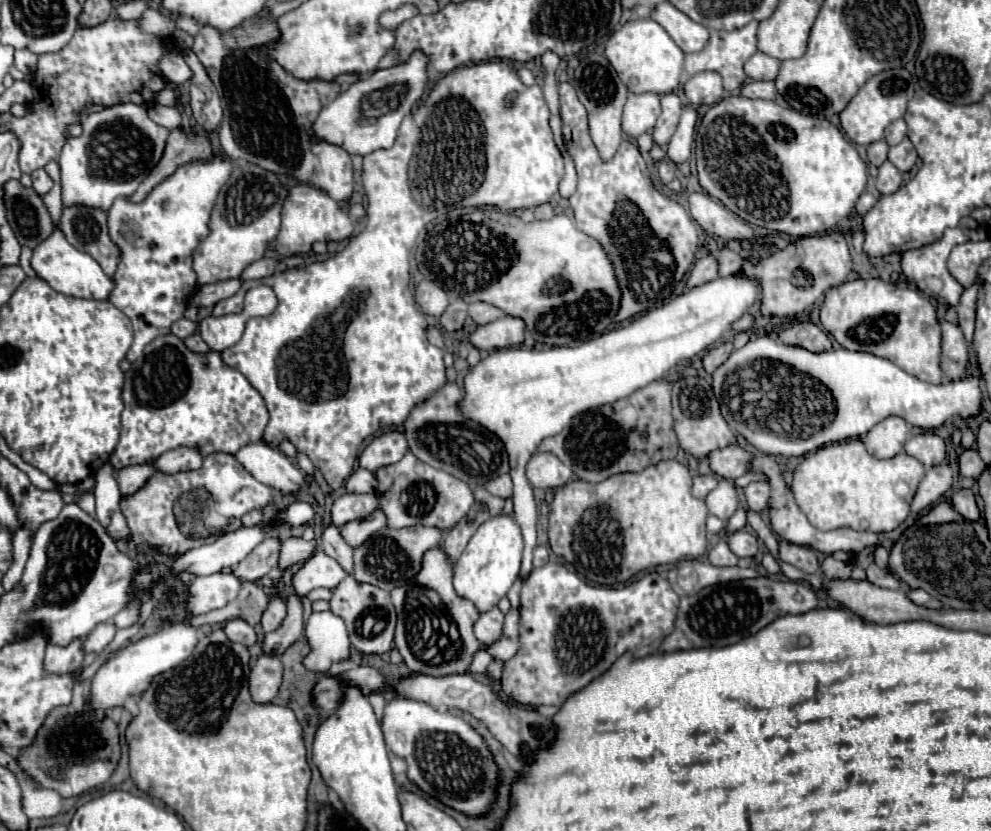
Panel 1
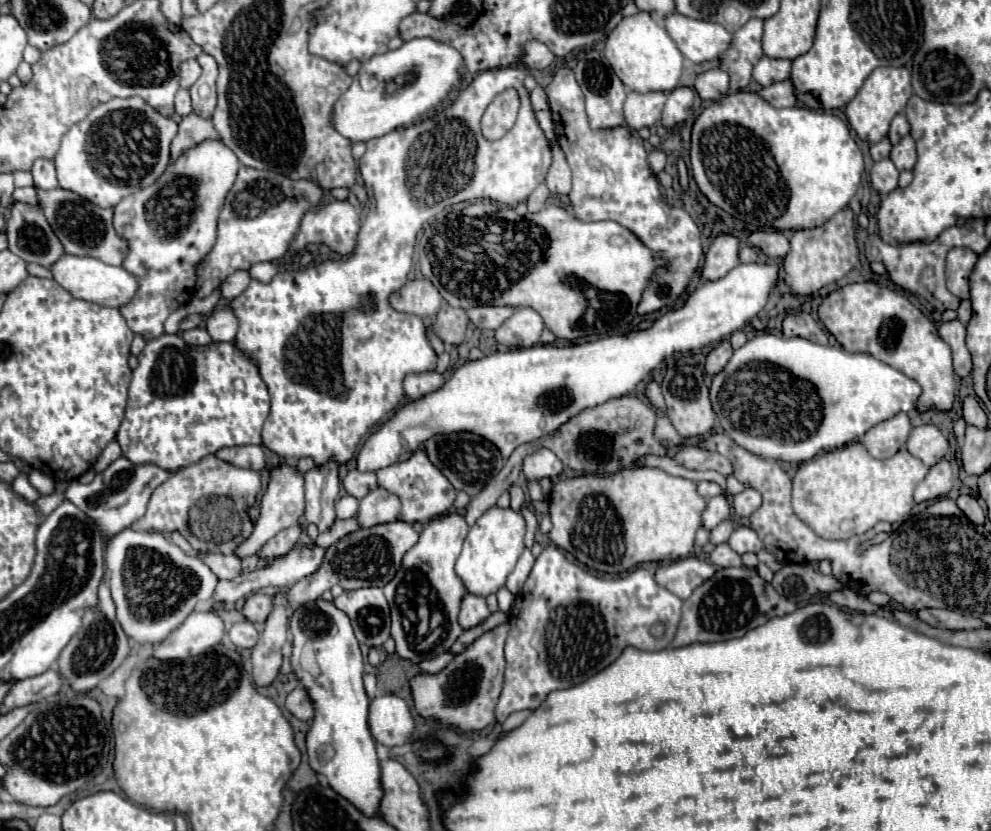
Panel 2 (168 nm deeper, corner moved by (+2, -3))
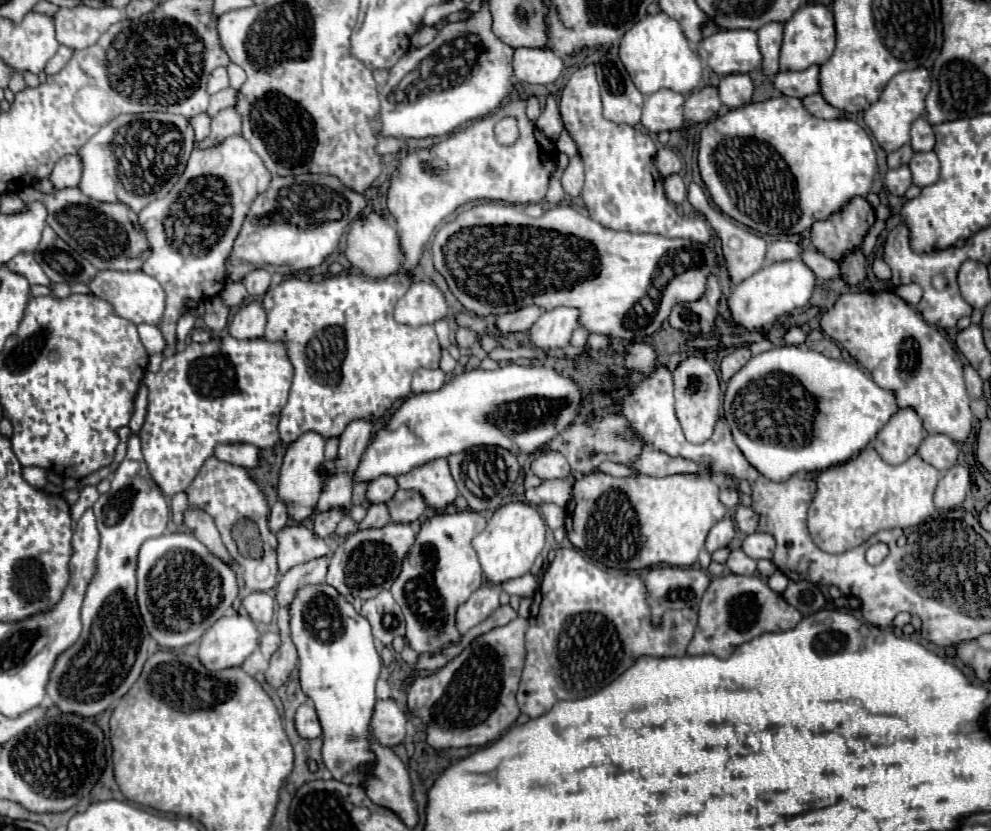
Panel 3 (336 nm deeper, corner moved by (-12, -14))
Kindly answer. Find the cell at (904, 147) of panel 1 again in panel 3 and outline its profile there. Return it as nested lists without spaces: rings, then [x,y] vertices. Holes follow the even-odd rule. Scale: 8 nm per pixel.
[[[916,152],[910,160],[910,170],[912,170],[912,176],[914,176],[914,184],[924,188],[924,186],[930,186],[938,180],[938,158],[934,152]]]

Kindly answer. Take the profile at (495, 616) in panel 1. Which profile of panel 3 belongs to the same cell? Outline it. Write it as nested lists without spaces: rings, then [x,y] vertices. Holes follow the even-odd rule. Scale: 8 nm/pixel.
[[[480,588],[476,590],[466,604],[462,604],[456,612],[456,622],[460,634],[466,634],[470,628],[492,616],[492,612],[500,606],[498,604],[500,590],[498,588]]]

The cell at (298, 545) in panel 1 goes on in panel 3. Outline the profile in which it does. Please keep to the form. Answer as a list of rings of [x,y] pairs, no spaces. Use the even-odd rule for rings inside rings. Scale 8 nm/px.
[[[372,504],[368,508],[368,514],[366,518],[358,524],[358,528],[382,528],[390,522],[390,516],[388,516],[388,508],[386,504]]]

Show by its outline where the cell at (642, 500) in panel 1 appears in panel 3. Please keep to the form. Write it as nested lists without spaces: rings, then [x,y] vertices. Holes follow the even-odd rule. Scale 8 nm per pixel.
[[[604,472],[588,474],[576,480],[572,500],[566,506],[566,534],[568,540],[582,550],[590,560],[622,572],[638,572],[652,566],[692,566],[698,562],[698,554],[704,548],[710,528],[726,516],[726,506],[718,500],[718,486],[712,478],[700,476],[638,476],[638,478],[614,478]]]

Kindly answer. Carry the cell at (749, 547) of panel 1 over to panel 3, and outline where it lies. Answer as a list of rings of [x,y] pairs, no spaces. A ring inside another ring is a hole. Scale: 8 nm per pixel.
[[[754,532],[746,536],[746,540],[742,542],[742,550],[754,560],[770,560],[774,554],[774,548],[776,548],[776,542],[766,532]]]

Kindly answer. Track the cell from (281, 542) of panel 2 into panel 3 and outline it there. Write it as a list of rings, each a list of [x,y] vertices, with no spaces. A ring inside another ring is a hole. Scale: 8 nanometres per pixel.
[[[330,510],[330,512],[324,512],[324,514],[316,514],[316,518],[314,518],[316,536],[322,536],[322,538],[330,536],[334,532],[336,524],[342,520],[342,516],[344,514],[340,510]]]

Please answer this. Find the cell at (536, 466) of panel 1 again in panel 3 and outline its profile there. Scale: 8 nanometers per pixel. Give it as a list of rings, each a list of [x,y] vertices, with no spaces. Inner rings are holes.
[[[546,452],[538,454],[532,460],[532,472],[540,480],[552,480],[552,478],[568,478],[570,476],[570,464],[560,452]]]

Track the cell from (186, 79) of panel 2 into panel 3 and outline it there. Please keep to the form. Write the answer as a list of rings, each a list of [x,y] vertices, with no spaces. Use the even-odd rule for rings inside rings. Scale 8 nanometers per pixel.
[[[216,68],[212,74],[210,74],[210,80],[206,84],[208,92],[210,94],[216,94],[224,88],[228,88],[228,74],[226,74],[226,68]]]

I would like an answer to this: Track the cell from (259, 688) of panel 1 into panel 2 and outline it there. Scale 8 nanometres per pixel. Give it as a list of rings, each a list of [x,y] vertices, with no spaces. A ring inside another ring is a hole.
[[[282,587],[272,597],[272,613],[264,621],[264,631],[260,641],[252,649],[252,679],[256,687],[270,685],[278,669],[282,665],[282,647],[286,643],[288,633],[288,617],[290,617],[290,603],[288,603],[288,587]]]

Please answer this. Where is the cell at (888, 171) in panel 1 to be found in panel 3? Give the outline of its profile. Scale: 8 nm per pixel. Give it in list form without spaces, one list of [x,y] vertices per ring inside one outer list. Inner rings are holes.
[[[902,166],[902,168],[888,170],[888,172],[886,172],[886,178],[884,178],[884,184],[886,184],[886,190],[888,190],[892,196],[904,196],[906,190],[910,188],[910,184],[912,184],[910,168],[908,168],[908,166]]]

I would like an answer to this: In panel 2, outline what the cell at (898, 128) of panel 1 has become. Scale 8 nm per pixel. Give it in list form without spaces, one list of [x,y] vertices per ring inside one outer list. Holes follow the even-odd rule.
[[[898,113],[894,119],[892,119],[892,125],[890,125],[890,141],[892,141],[892,145],[896,145],[904,135],[908,135],[910,133],[910,123],[908,123],[908,119],[906,119],[906,115],[904,113]]]

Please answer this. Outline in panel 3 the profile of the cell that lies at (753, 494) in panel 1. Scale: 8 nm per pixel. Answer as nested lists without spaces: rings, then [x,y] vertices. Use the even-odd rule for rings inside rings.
[[[738,506],[736,510],[736,526],[744,532],[744,534],[752,534],[758,530],[760,524],[760,516],[758,512],[754,512],[750,506]]]

